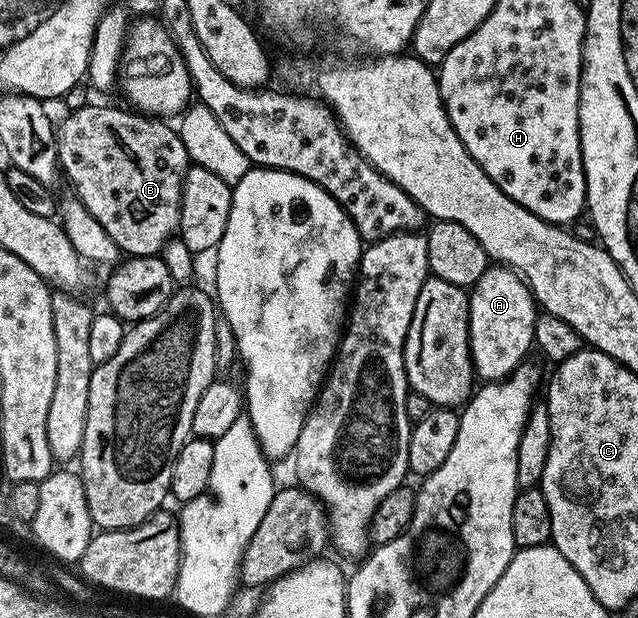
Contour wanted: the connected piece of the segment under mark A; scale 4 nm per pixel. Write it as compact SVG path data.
M491 265L475 282L469 291L469 345L471 346L471 364L475 366L475 374L480 380L494 381L503 379L513 373L519 364L528 358L527 350L533 347L534 321L537 314L535 296L531 288L517 271L512 271L506 265Z

